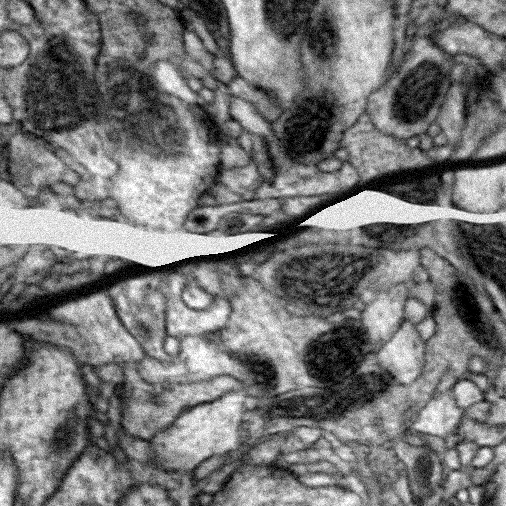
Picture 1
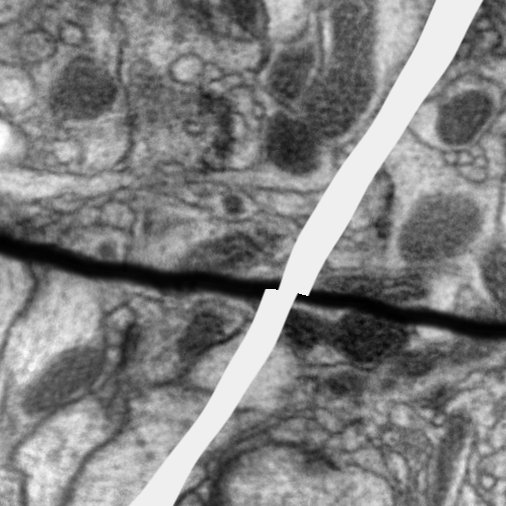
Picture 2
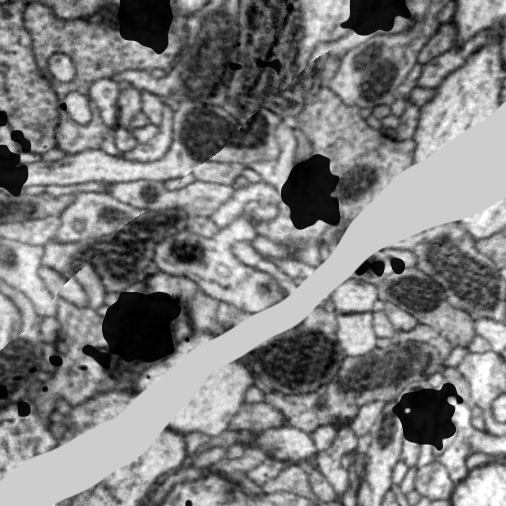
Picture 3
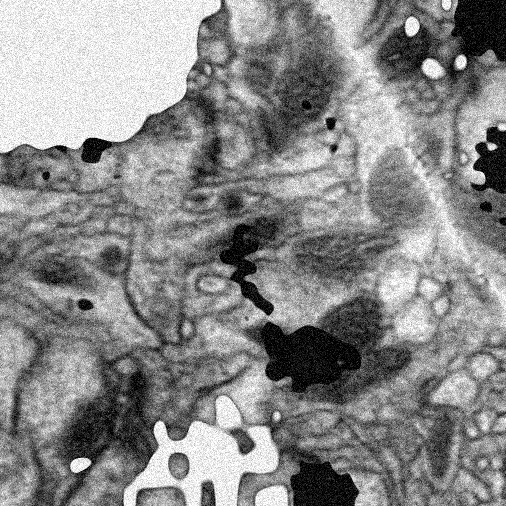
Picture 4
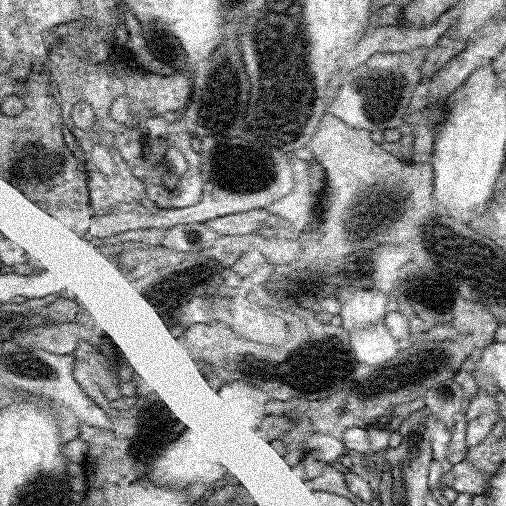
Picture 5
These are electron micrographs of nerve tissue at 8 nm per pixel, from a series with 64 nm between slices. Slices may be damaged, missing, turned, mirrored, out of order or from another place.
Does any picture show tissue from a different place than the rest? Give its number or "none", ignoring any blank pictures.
none

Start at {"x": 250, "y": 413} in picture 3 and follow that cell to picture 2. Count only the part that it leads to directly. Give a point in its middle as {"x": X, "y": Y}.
{"x": 302, "y": 398}

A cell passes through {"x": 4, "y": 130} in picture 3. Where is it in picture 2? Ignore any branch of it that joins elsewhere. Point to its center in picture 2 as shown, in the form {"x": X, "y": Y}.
{"x": 67, "y": 151}

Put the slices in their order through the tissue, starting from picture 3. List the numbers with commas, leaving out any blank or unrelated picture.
3, 5, 2, 4, 1

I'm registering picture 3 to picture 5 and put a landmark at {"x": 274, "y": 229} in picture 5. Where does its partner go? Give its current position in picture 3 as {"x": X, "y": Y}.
{"x": 256, "y": 189}

